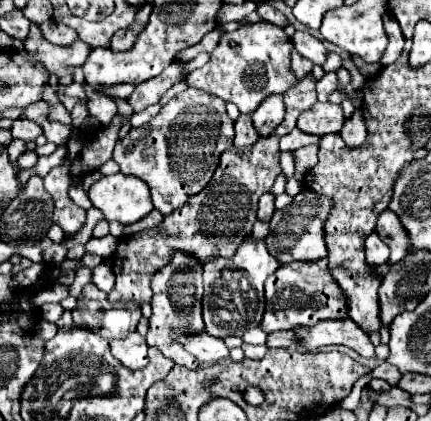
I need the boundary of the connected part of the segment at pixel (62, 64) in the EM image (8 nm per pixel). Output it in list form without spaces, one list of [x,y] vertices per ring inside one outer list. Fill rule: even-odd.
[[[31,23],[29,35],[25,39],[25,49],[31,53],[31,59],[41,61],[49,73],[83,67],[89,53],[93,51],[93,47],[81,39],[71,45],[53,45],[41,35],[39,25],[35,23]]]

